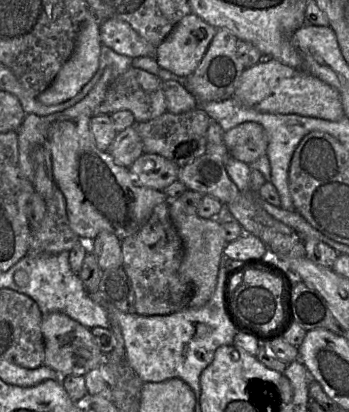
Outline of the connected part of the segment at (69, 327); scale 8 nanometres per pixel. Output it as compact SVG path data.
M61 312L44 314L41 322L45 358L43 365L60 376L85 376L105 361L105 355L94 341L91 330Z

